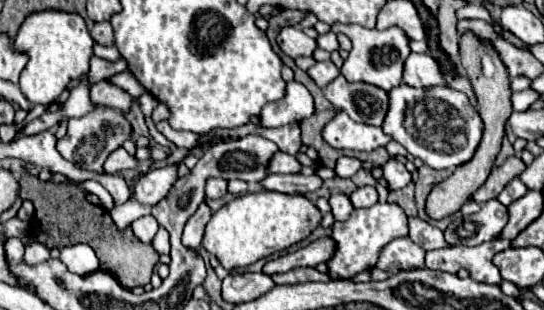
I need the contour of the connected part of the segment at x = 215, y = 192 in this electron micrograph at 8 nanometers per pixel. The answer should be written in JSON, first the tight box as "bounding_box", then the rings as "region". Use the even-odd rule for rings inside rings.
{"bounding_box":[206,178,226,198],"region":[[[208,178],[206,180],[206,196],[208,198],[222,198],[226,194],[226,180],[224,178]]]}

